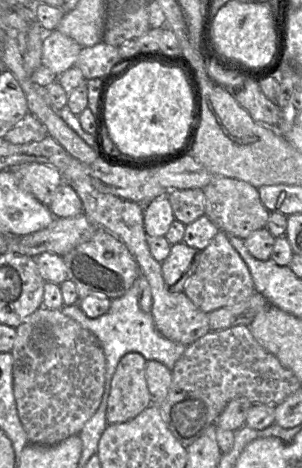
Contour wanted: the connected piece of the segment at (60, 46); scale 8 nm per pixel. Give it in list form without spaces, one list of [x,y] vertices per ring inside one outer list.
[[[58,30],[45,34],[42,49],[42,65],[56,75],[75,65],[82,46]]]

